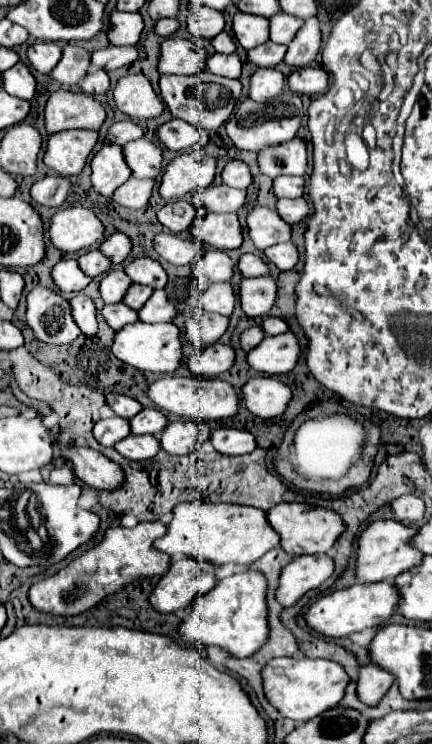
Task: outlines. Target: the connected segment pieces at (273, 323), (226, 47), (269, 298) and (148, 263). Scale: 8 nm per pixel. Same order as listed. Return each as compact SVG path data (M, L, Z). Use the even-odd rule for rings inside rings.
M274 316L264 318L262 324L260 324L260 328L262 328L264 334L268 334L268 336L278 336L278 334L284 334L284 332L288 330L286 322L280 320L280 318L274 318Z
M220 32L218 36L214 36L214 38L212 38L212 46L214 46L214 50L220 52L220 54L234 54L234 50L236 50L234 40L232 40L226 32Z
M268 276L240 280L240 304L246 316L266 316L276 300L276 282Z
M134 258L130 262L126 262L124 272L130 276L132 282L136 284L146 284L152 288L164 288L166 286L166 272L164 268L152 260L152 258Z

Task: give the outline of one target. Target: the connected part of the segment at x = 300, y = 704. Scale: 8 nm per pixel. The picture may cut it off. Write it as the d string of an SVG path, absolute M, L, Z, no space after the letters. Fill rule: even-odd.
M304 656L296 658L272 658L260 672L266 700L280 712L282 718L306 722L326 710L338 706L348 684L344 668L332 660L310 660Z

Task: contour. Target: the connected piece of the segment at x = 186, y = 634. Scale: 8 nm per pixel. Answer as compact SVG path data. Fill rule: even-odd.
M240 572L218 582L210 592L200 594L192 602L192 612L180 622L178 634L188 648L218 646L234 658L252 656L266 642L266 578L260 572Z

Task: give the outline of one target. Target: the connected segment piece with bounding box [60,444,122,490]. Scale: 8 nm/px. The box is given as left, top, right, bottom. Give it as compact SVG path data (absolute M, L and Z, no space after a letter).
M72 444L68 450L60 450L60 454L74 464L76 476L94 488L110 490L122 484L122 470L92 448L76 448Z

